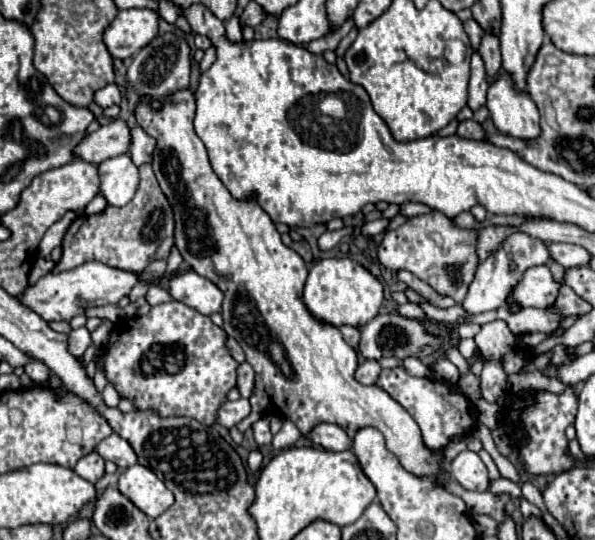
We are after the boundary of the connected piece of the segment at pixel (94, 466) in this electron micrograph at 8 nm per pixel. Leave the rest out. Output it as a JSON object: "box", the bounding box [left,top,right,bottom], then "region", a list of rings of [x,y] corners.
{"box":[75,452,105,484],"region":[[[91,452],[91,454],[83,456],[83,458],[77,462],[75,472],[77,472],[81,478],[85,478],[87,482],[93,482],[93,484],[95,484],[95,482],[105,474],[105,470],[103,470],[103,458],[101,458],[97,452]]]}

